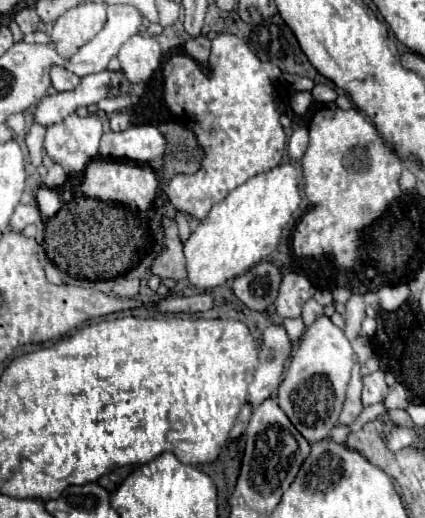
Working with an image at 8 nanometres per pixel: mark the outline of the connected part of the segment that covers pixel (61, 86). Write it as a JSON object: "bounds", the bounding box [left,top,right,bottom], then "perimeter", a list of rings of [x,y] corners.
{"bounds":[50,65,80,91],"perimeter":[[[52,65],[50,81],[52,81],[52,87],[56,91],[68,91],[68,89],[74,89],[80,83],[80,77],[76,77],[74,73],[70,73],[68,69],[64,69],[60,65]]]}

